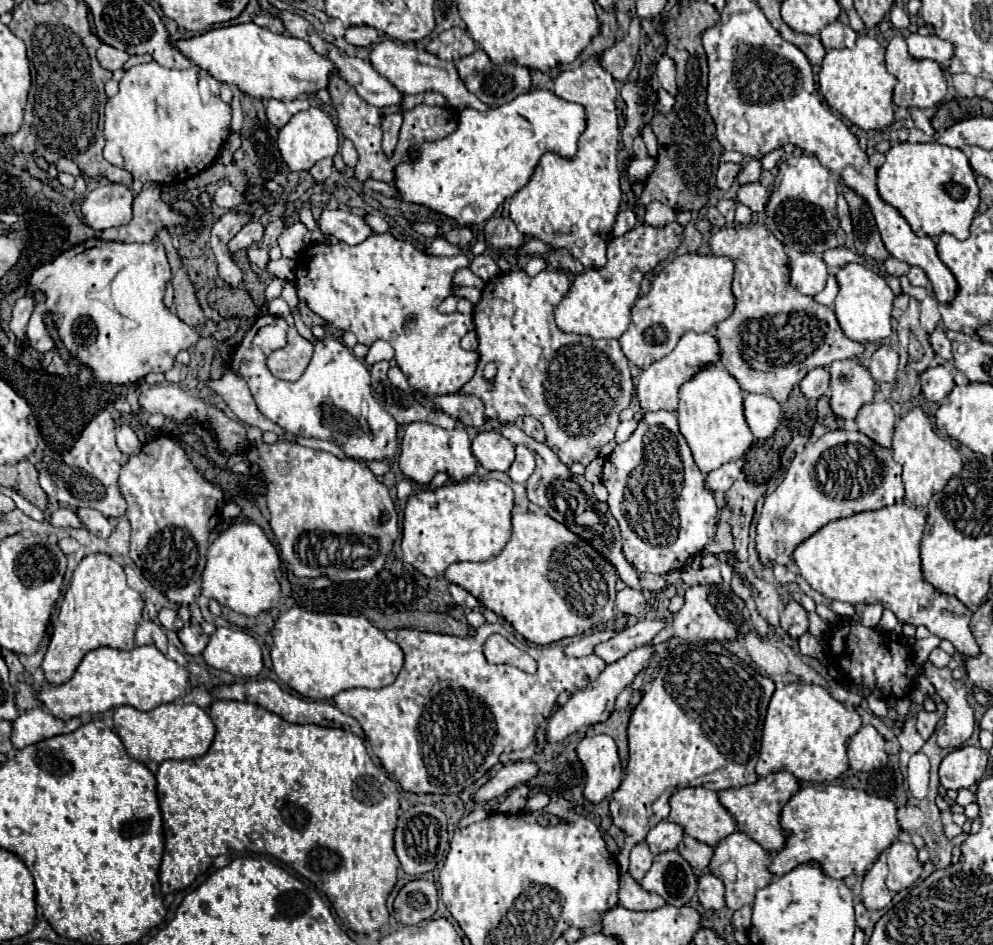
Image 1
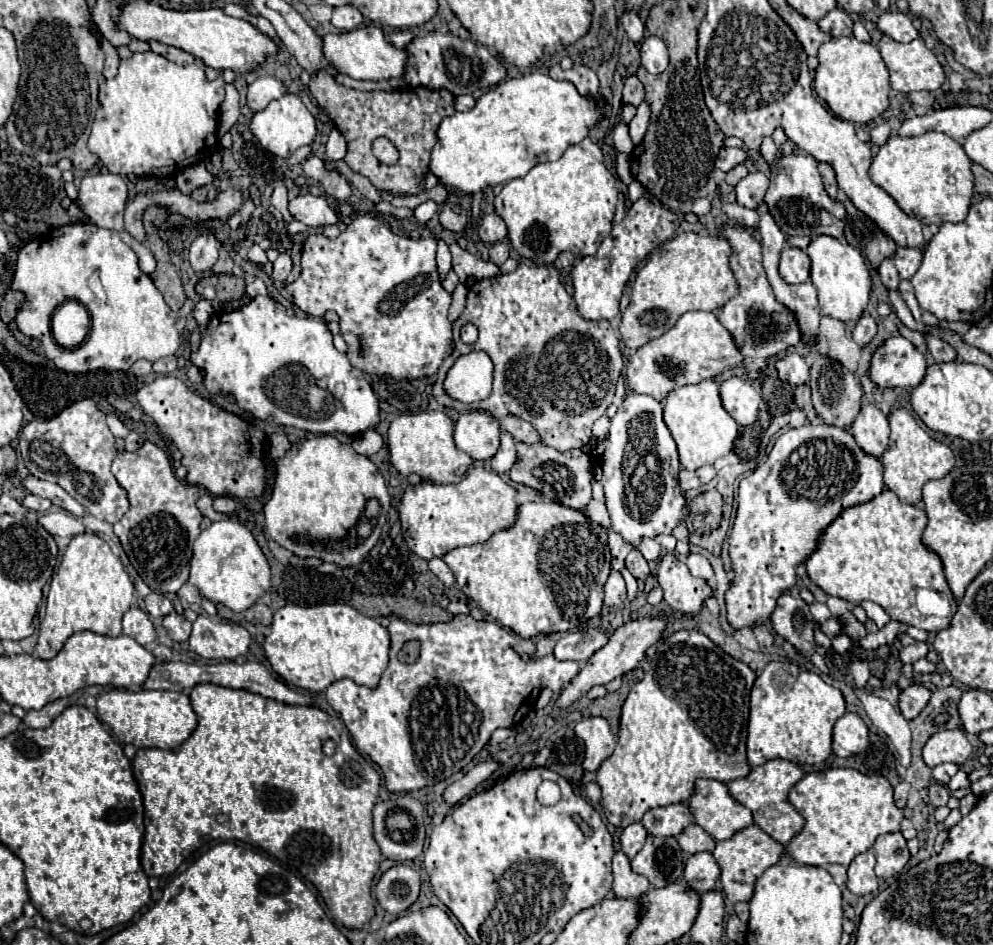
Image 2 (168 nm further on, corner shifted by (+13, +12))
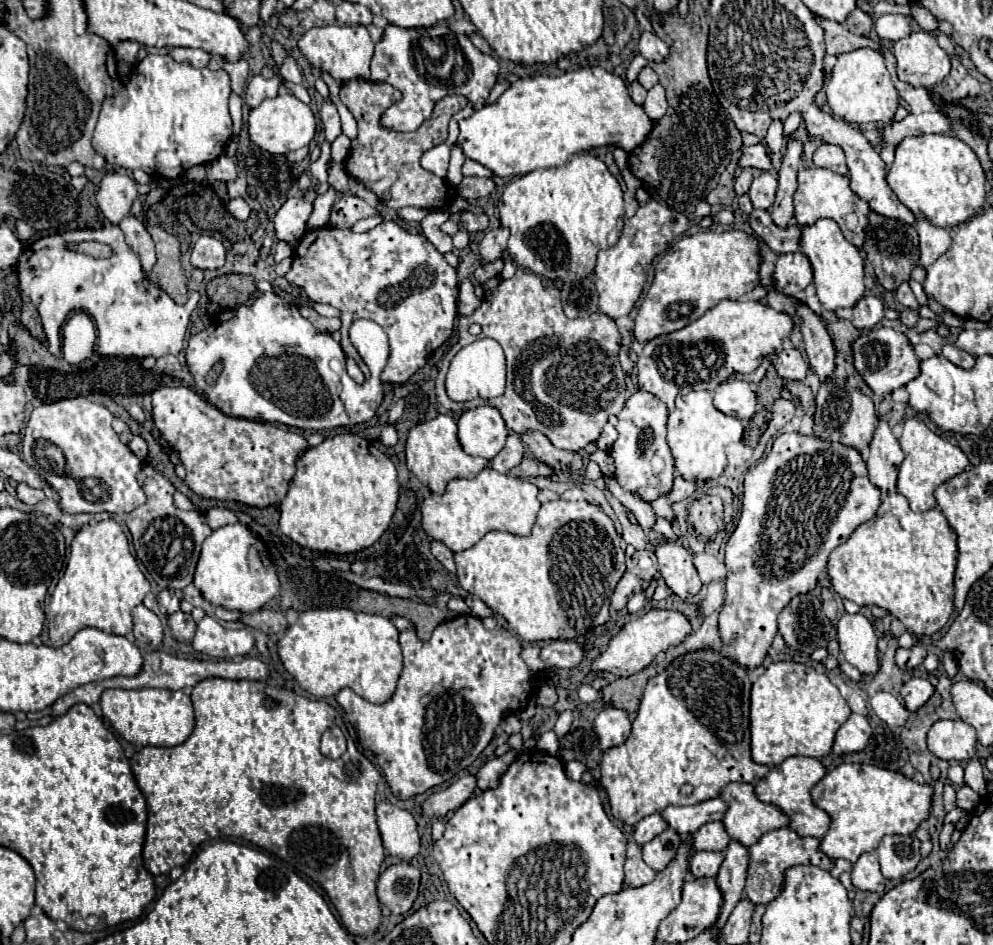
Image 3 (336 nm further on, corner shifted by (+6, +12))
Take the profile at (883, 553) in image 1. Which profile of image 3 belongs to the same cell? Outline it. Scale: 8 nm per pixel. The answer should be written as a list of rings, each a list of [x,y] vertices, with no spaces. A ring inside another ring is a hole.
[[[890,494],[884,498],[876,516],[860,524],[850,538],[840,544],[828,558],[826,572],[832,588],[860,606],[878,606],[894,614],[908,632],[916,636],[930,636],[940,632],[954,612],[954,568],[956,568],[956,534],[948,526],[944,514],[936,508],[932,512],[912,512],[908,500],[902,494]]]

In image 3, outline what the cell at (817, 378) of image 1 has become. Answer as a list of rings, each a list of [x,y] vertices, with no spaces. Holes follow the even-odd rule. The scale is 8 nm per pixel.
[[[796,348],[780,350],[778,358],[774,360],[774,368],[776,368],[778,376],[786,378],[786,380],[804,380],[810,370],[808,362]]]

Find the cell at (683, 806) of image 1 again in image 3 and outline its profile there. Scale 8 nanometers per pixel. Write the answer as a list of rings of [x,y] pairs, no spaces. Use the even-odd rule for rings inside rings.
[[[732,782],[722,788],[720,798],[728,806],[722,818],[728,836],[744,846],[754,844],[764,832],[788,824],[788,818],[776,806],[764,804],[756,798],[752,784]]]

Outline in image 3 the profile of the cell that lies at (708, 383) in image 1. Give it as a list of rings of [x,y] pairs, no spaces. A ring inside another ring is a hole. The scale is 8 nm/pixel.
[[[708,390],[688,392],[676,398],[676,408],[668,416],[668,446],[676,460],[676,470],[686,480],[718,478],[726,466],[726,446],[740,442],[744,424],[726,416],[714,406],[714,396]]]

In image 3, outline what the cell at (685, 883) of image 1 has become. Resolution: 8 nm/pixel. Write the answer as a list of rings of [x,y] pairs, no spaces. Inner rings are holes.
[[[668,828],[662,834],[658,834],[652,842],[642,846],[642,858],[652,870],[660,872],[676,858],[680,844],[682,844],[682,838]]]

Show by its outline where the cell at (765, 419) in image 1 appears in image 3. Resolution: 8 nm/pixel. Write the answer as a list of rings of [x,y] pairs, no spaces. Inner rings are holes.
[[[726,380],[714,390],[714,404],[720,408],[724,414],[740,418],[740,420],[750,420],[756,412],[758,396],[750,382],[746,380]]]

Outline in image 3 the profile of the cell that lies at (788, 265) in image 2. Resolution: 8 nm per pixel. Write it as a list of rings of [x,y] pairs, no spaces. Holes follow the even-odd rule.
[[[804,252],[780,254],[780,258],[776,262],[774,278],[776,278],[776,290],[796,296],[806,286],[810,286],[814,280],[808,256]]]

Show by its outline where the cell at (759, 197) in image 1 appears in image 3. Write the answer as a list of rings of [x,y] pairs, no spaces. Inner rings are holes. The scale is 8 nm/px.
[[[758,172],[754,176],[754,182],[752,182],[750,192],[748,192],[748,196],[752,200],[752,206],[768,210],[774,204],[776,186],[778,186],[778,182],[770,172]]]

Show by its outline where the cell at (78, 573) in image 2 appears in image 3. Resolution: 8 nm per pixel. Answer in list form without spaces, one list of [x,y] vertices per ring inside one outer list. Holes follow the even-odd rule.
[[[110,518],[96,524],[86,524],[76,532],[70,548],[70,560],[64,576],[58,580],[50,598],[50,610],[46,614],[50,630],[50,646],[60,648],[72,640],[72,636],[86,628],[98,628],[102,632],[126,636],[132,632],[132,608],[142,604],[150,592],[150,584],[140,572],[134,556],[130,554],[128,540],[122,528]]]

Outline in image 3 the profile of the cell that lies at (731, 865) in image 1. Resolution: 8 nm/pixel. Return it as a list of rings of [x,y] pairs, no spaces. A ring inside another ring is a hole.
[[[780,828],[780,830],[772,830],[760,836],[760,840],[752,846],[748,846],[748,856],[750,856],[750,864],[748,864],[748,878],[746,878],[746,898],[754,904],[768,904],[770,900],[774,900],[782,888],[782,878],[784,878],[784,870],[796,864],[810,864],[810,866],[818,866],[822,870],[832,870],[832,860],[828,856],[824,856],[818,850],[818,840],[816,838],[802,838],[796,836],[796,832],[788,830],[788,828]]]

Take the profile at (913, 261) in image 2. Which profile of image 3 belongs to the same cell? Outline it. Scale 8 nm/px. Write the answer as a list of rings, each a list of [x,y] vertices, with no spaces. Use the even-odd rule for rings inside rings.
[[[926,218],[916,220],[916,232],[920,236],[920,258],[916,266],[930,266],[936,258],[940,258],[950,248],[950,232],[938,226],[932,226]]]

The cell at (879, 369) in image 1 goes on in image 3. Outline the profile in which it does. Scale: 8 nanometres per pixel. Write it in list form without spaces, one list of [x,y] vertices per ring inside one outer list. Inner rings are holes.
[[[864,296],[852,310],[854,310],[852,324],[860,332],[872,330],[884,318],[884,304],[876,296]]]

